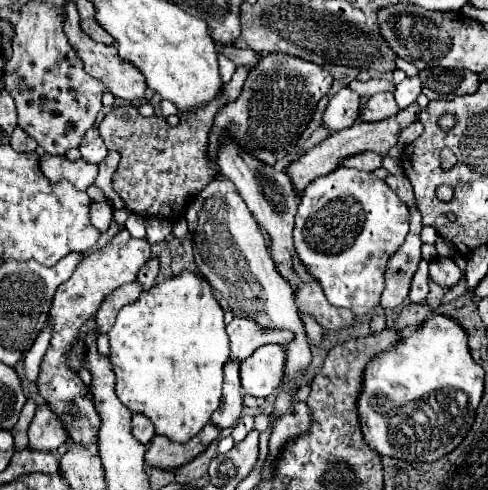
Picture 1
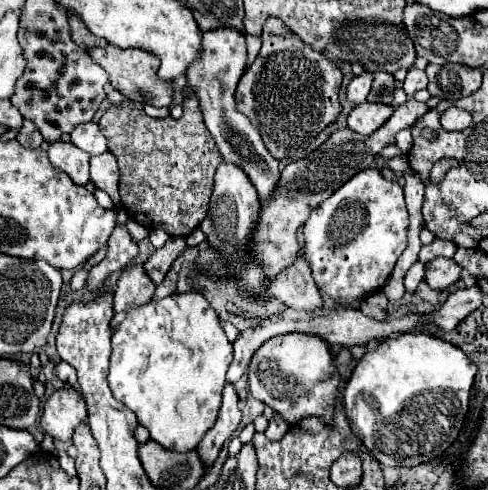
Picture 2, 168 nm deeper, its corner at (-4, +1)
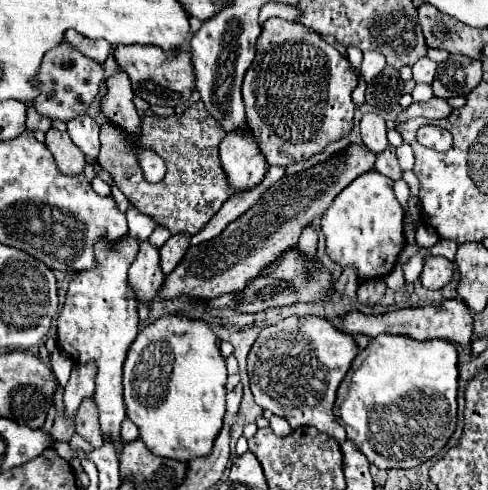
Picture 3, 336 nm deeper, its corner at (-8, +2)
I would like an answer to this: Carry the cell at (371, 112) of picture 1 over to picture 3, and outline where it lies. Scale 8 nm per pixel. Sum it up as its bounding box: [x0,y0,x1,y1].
[360,113,388,153]

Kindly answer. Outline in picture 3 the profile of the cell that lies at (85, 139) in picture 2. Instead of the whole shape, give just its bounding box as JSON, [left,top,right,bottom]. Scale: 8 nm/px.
[68,115,100,159]

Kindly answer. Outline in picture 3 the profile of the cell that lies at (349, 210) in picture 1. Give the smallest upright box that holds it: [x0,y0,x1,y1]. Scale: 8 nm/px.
[322,171,406,281]

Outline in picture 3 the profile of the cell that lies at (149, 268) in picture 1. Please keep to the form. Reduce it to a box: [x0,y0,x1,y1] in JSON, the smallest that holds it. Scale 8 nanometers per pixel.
[160,233,190,273]

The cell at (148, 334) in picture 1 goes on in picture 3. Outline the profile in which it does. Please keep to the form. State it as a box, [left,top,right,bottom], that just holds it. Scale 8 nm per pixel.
[122,315,226,461]

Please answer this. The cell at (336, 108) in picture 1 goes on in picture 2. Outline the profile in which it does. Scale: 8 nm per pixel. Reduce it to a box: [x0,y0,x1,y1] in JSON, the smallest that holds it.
[348,72,374,104]

